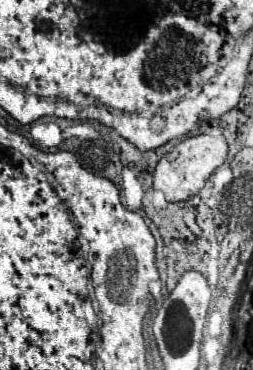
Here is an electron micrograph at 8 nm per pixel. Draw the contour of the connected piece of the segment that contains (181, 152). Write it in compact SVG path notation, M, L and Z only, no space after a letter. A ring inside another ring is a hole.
M193 135L183 139L179 145L175 145L163 159L157 163L153 171L153 185L157 191L163 191L167 201L187 201L189 197L197 195L205 181L211 177L211 173L225 161L227 157L227 141L223 135Z

